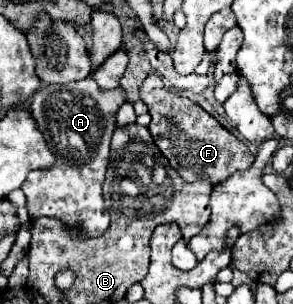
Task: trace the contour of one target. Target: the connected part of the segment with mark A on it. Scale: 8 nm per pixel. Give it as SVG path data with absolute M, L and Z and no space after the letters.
M91 76L63 86L43 86L33 94L33 118L57 160L53 168L29 172L21 186L33 220L39 216L59 218L69 228L75 224L83 226L89 236L99 236L107 230L109 212L103 204L101 186L109 164L109 142L115 130L115 114L123 102L127 102L123 88L101 90Z

